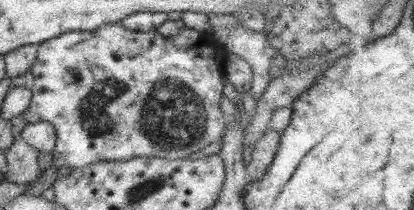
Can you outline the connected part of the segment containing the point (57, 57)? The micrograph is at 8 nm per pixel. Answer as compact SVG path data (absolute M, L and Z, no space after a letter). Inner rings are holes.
M120 22L102 24L89 31L64 32L59 36L51 37L49 40L38 43L36 57L29 70L33 75L33 84L30 88L32 95L28 107L23 112L24 119L27 123L47 122L53 127L56 141L51 158L52 166L56 169L61 168L61 166L85 168L98 161L126 161L133 157L157 156L175 160L193 156L204 146L212 142L220 142L224 126L227 123L227 118L219 110L221 90L223 90L225 82L222 67L224 51L218 42L212 43L211 40L212 35L204 34L203 31L196 31L189 26L183 26L177 34L166 37L156 30L133 32L126 29Z

